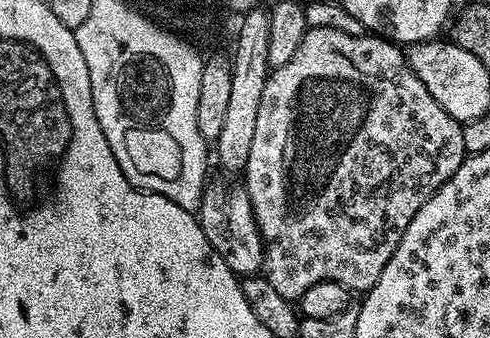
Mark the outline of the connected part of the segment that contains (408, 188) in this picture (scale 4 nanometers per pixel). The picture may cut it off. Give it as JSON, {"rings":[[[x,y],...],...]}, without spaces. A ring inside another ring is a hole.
{"rings":[[[337,28],[308,29],[305,40],[301,40],[301,48],[297,48],[297,52],[293,54],[293,60],[289,60],[289,64],[274,67],[267,75],[265,92],[261,92],[261,105],[257,108],[257,129],[253,135],[253,145],[249,147],[249,160],[245,171],[245,177],[247,177],[245,189],[253,204],[255,219],[259,225],[259,235],[262,236],[265,243],[265,276],[269,280],[269,284],[273,284],[273,288],[277,288],[277,292],[281,292],[281,296],[292,300],[302,298],[303,293],[309,288],[313,288],[313,284],[318,282],[336,282],[347,287],[348,291],[351,292],[370,290],[373,284],[377,284],[385,264],[389,264],[389,256],[393,256],[393,252],[397,252],[397,244],[401,244],[401,236],[405,236],[405,228],[409,228],[409,224],[413,220],[413,216],[417,216],[421,204],[425,204],[425,200],[432,198],[435,190],[441,188],[441,184],[445,184],[445,180],[449,180],[449,176],[453,176],[453,172],[457,172],[457,168],[463,162],[464,157],[463,126],[457,120],[453,120],[453,116],[449,116],[449,112],[445,112],[445,108],[441,108],[441,104],[437,104],[437,100],[433,100],[433,96],[429,96],[429,88],[425,88],[425,84],[421,82],[417,72],[413,72],[413,68],[407,63],[406,53],[394,41],[380,38],[370,32],[365,32],[361,36],[349,36],[349,32],[337,32]]]}

